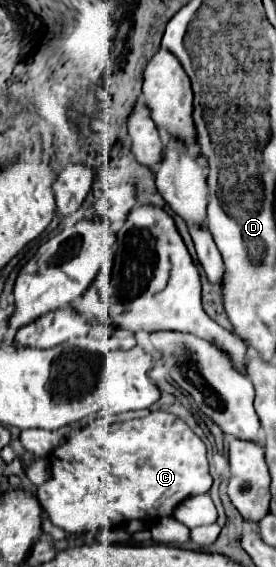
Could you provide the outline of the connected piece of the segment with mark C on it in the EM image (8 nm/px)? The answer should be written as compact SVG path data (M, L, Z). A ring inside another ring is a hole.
M151 412L147 418L117 422L111 426L91 422L73 432L71 438L51 454L51 468L53 476L37 488L37 494L51 524L71 534L99 530L107 522L116 525L125 520L171 516L177 504L191 494L209 492L213 484L203 440L181 418L169 412Z

